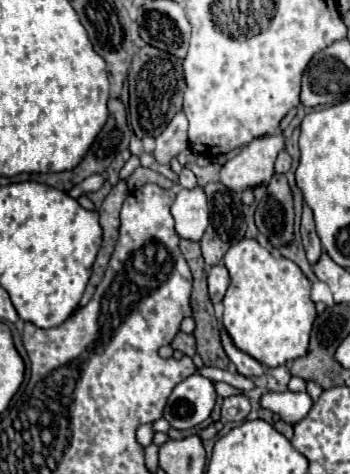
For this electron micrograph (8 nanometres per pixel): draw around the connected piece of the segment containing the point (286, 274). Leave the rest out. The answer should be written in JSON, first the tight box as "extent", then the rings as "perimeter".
{"extent":[222,239,316,367],"perimeter":[[[242,239],[224,255],[230,287],[224,295],[222,325],[234,345],[264,367],[286,365],[308,351],[316,309],[310,299],[310,281],[290,259],[276,259],[256,239]]]}

